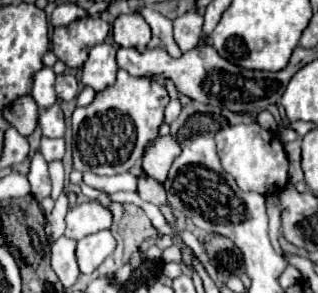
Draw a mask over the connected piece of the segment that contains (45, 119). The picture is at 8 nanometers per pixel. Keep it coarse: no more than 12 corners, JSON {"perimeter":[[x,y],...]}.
{"perimeter":[[59,103],[39,111],[45,137],[63,137],[65,119]]}

